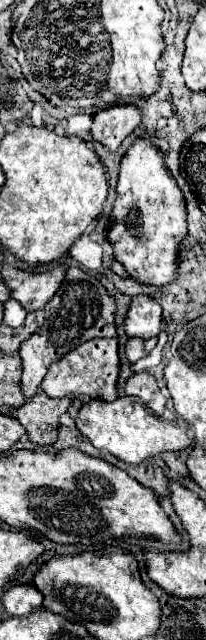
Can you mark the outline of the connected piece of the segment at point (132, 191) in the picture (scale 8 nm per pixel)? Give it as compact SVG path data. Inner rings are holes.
M137 138L119 164L119 184L117 184L117 198L111 214L111 226L107 230L107 240L113 246L115 258L123 264L127 274L143 284L163 286L175 278L177 270L177 250L181 238L187 234L185 222L185 196L177 186L175 178L171 176L169 168L165 166L163 152L145 138Z

